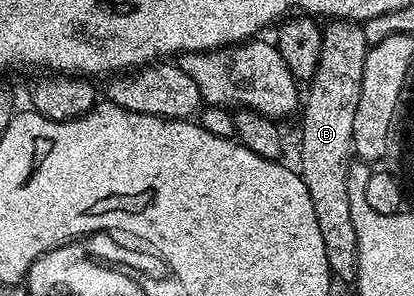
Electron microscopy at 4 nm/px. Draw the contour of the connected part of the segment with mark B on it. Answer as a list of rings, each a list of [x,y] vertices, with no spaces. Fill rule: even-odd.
[[[334,19],[324,24],[321,32],[323,37],[323,53],[319,55],[319,65],[313,74],[311,82],[308,84],[309,96],[304,96],[303,111],[305,107],[305,116],[301,119],[301,167],[299,174],[301,180],[307,185],[311,193],[311,205],[315,205],[315,221],[319,221],[319,233],[323,233],[323,245],[327,249],[327,261],[329,262],[330,272],[341,279],[352,280],[357,273],[357,238],[355,237],[355,225],[351,225],[351,201],[349,200],[349,190],[347,189],[347,177],[349,176],[349,164],[354,158],[353,149],[353,126],[355,125],[355,113],[359,109],[359,92],[363,89],[363,61],[367,61],[370,43],[367,37],[363,37],[361,23],[351,19]]]

